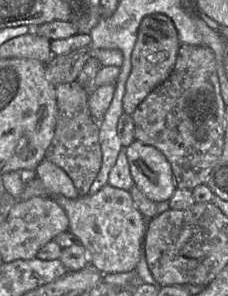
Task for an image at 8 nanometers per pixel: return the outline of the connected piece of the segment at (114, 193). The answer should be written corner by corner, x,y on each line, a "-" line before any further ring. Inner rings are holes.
38,178
25,184
19,200
33,197
51,198
66,213
68,232
73,234
85,248
88,266
102,275
133,272
141,258
142,240
145,234
145,217
135,207
129,191
104,185
95,194
74,199
63,195
51,195

